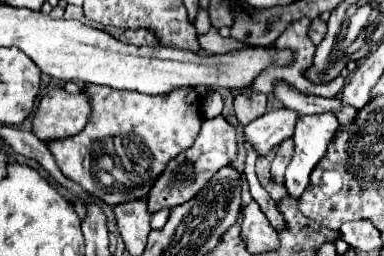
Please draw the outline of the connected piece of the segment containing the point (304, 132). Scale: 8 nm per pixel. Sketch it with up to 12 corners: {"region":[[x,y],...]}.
{"region":[[335,114],[301,116],[285,190],[299,198],[339,122]]}

